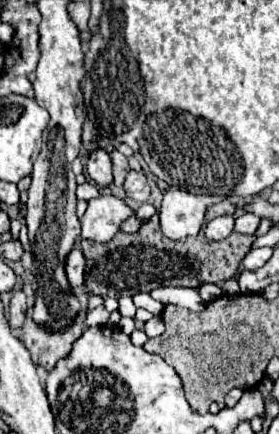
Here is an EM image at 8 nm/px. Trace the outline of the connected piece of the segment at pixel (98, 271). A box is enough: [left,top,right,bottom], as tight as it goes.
[81,218,255,298]

